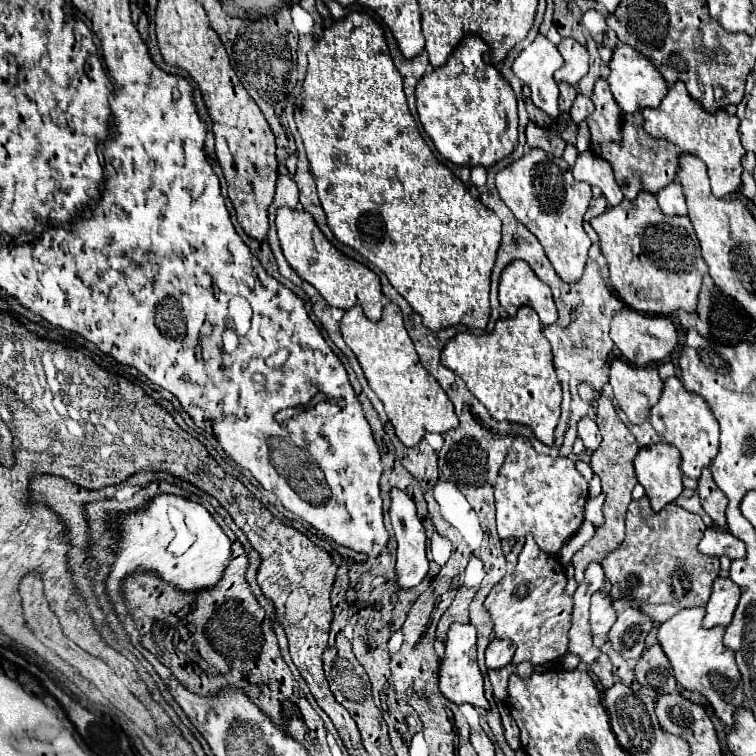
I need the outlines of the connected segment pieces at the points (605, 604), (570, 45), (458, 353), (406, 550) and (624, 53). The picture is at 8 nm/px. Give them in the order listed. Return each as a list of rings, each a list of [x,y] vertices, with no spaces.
[[[602,590],[592,594],[592,604],[590,604],[590,628],[592,628],[592,634],[608,634],[614,620],[616,620],[616,612],[614,612],[610,596],[604,594]]]
[[[564,38],[558,44],[558,52],[564,58],[564,66],[554,72],[554,80],[576,86],[588,74],[588,50],[574,38]]]
[[[522,306],[514,318],[498,320],[490,334],[456,334],[442,350],[442,364],[466,382],[494,420],[524,424],[532,428],[542,444],[554,444],[562,388],[552,366],[550,342],[544,338],[538,314],[530,306]]]
[[[400,488],[390,490],[392,506],[390,506],[390,518],[392,518],[392,528],[398,540],[398,562],[396,562],[396,576],[398,576],[398,586],[400,588],[414,588],[418,586],[424,576],[428,574],[428,558],[426,558],[426,534],[422,528],[420,518],[416,516],[416,506],[414,500],[402,492]]]
[[[618,44],[608,66],[610,66],[608,76],[610,90],[614,94],[614,100],[624,112],[640,112],[644,108],[656,108],[668,94],[668,82],[664,82],[656,66],[652,66],[652,62],[648,62],[648,58],[644,58],[642,54],[636,54],[636,50],[632,50],[630,46]]]

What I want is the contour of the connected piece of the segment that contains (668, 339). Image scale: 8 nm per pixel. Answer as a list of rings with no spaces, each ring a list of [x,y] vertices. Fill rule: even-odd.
[[[624,306],[620,312],[614,314],[612,326],[610,326],[610,338],[616,344],[616,348],[622,352],[622,356],[634,366],[646,366],[646,364],[660,362],[666,356],[670,356],[678,344],[676,328],[666,316],[640,314],[632,310],[630,306]]]

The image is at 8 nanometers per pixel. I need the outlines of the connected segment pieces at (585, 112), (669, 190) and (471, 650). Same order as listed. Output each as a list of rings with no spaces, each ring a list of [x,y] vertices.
[[[578,94],[578,98],[576,98],[576,100],[574,100],[574,104],[572,104],[570,116],[572,116],[574,124],[580,124],[582,120],[586,120],[586,118],[592,114],[592,110],[594,110],[592,100],[590,100],[590,98],[586,98],[586,96],[582,96],[582,94]]]
[[[680,182],[668,184],[656,196],[658,196],[658,204],[664,214],[668,214],[668,216],[674,216],[674,214],[686,216],[688,214],[688,206],[686,206],[684,192],[680,190]]]
[[[452,624],[448,630],[448,638],[444,642],[444,660],[440,664],[438,680],[440,692],[454,704],[472,704],[478,708],[488,708],[488,700],[484,698],[484,678],[476,660],[476,628],[472,624]]]

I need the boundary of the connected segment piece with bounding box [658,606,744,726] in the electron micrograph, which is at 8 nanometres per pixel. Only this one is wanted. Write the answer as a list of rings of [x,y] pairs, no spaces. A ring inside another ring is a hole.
[[[704,606],[680,610],[658,628],[658,644],[662,646],[664,654],[668,656],[674,668],[678,686],[706,696],[708,702],[714,706],[716,716],[726,726],[732,726],[732,714],[744,702],[742,680],[734,662],[734,650],[728,650],[722,642],[724,626],[704,628],[702,618],[704,618]]]

